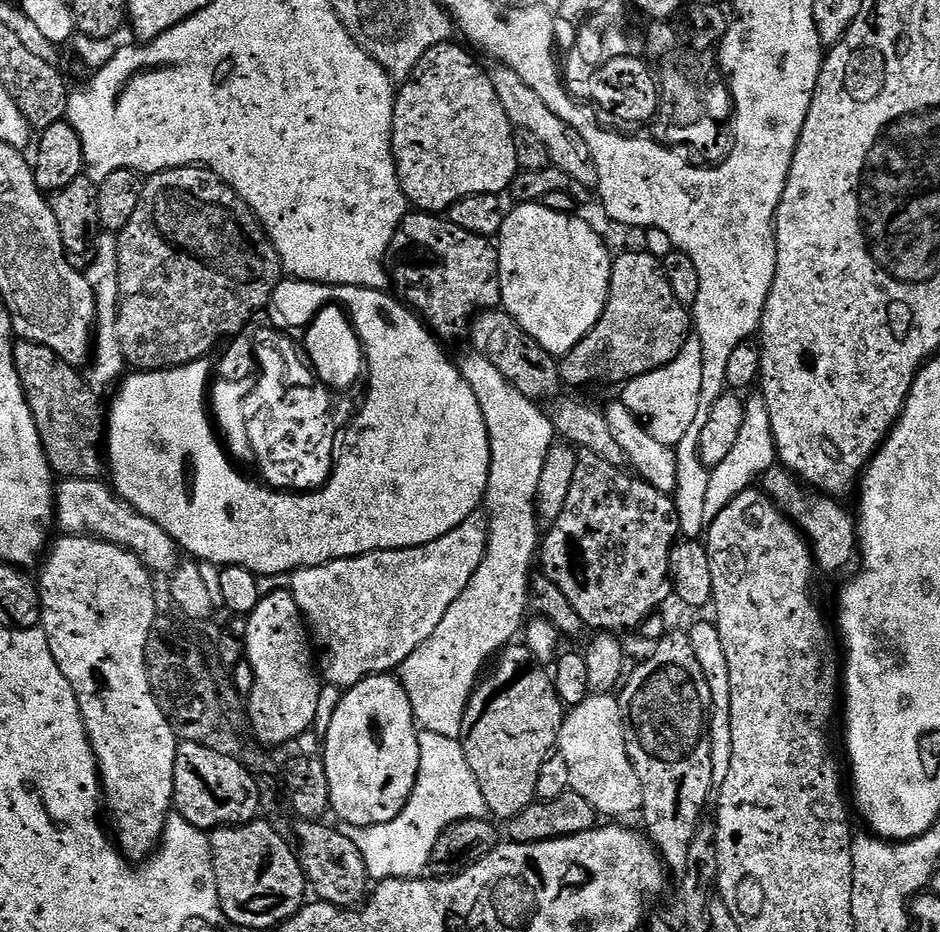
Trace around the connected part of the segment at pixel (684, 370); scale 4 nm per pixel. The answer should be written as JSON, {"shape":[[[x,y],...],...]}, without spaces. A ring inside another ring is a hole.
{"shape":[[[695,334],[689,336],[686,346],[682,346],[682,350],[678,354],[678,358],[674,358],[674,362],[670,362],[650,374],[642,374],[642,378],[634,378],[628,384],[623,385],[622,392],[624,392],[624,395],[622,395],[623,404],[629,408],[633,415],[643,421],[649,434],[656,438],[658,442],[671,446],[682,442],[682,438],[686,438],[686,430],[690,430],[694,418],[701,415],[702,342]]]}

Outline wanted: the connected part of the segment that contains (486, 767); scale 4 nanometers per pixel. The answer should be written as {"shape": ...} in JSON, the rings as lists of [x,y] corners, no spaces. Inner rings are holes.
{"shape":[[[509,646],[499,653],[495,661],[496,669],[492,673],[489,671],[479,681],[476,691],[468,699],[468,709],[464,715],[466,735],[462,740],[470,770],[474,770],[474,778],[482,790],[482,798],[486,798],[489,813],[493,817],[501,816],[501,821],[504,822],[514,814],[526,810],[526,806],[536,800],[542,762],[553,755],[566,715],[566,707],[555,690],[549,669],[533,656],[527,646],[516,647]]]}

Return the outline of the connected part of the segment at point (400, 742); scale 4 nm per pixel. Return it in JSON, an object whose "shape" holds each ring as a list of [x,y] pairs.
{"shape":[[[392,674],[368,676],[341,695],[330,730],[322,734],[322,761],[329,783],[331,811],[340,822],[359,828],[373,828],[402,814],[418,778],[418,725],[410,698]]]}

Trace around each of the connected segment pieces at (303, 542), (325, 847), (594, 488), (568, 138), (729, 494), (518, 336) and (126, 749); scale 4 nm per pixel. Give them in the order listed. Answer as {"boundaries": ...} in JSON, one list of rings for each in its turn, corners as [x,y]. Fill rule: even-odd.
{"boundaries":[[[[284,278],[284,279],[281,279],[281,281],[280,281],[280,283],[279,283],[279,284],[277,284],[277,285],[276,285],[276,289],[275,289],[275,290],[274,290],[274,294],[273,294],[273,295],[272,295],[272,303],[271,303],[271,307],[272,307],[272,308],[273,308],[273,309],[275,309],[275,308],[280,308],[280,307],[282,307],[282,306],[283,306],[283,304],[284,304],[284,300],[305,300],[305,302],[306,302],[306,303],[308,303],[308,304],[312,304],[312,303],[314,303],[314,304],[313,304],[313,305],[315,305],[315,304],[317,304],[317,307],[318,307],[318,308],[320,308],[320,307],[322,307],[322,306],[326,306],[326,305],[327,305],[327,304],[329,304],[329,303],[330,303],[330,302],[338,302],[338,303],[340,303],[340,304],[341,304],[341,306],[346,306],[346,307],[347,307],[347,309],[349,309],[349,310],[351,310],[351,312],[350,312],[350,314],[349,314],[349,315],[348,315],[348,317],[350,317],[350,318],[351,318],[351,320],[352,320],[352,323],[353,323],[353,324],[354,324],[354,325],[355,325],[355,327],[356,327],[356,332],[364,332],[364,336],[363,336],[363,338],[361,338],[361,340],[368,340],[368,344],[367,344],[367,345],[366,345],[366,346],[365,346],[365,348],[364,348],[364,352],[372,352],[372,357],[370,357],[370,359],[368,359],[368,360],[367,360],[367,361],[366,361],[366,364],[376,364],[376,368],[366,368],[366,384],[376,384],[376,388],[366,388],[366,398],[367,398],[367,399],[366,399],[366,400],[365,400],[365,402],[364,402],[364,412],[360,412],[360,413],[358,413],[358,414],[357,414],[357,416],[356,416],[356,421],[354,421],[354,422],[353,422],[353,424],[348,424],[348,425],[347,425],[347,428],[346,428],[346,431],[347,431],[347,432],[348,432],[348,433],[350,433],[350,434],[351,434],[351,435],[352,435],[352,436],[356,436],[356,464],[352,464],[352,460],[348,460],[348,464],[334,464],[334,467],[333,467],[333,470],[332,470],[332,474],[331,474],[331,476],[329,476],[329,477],[328,477],[328,483],[327,483],[327,484],[325,484],[325,485],[324,485],[324,487],[323,487],[323,488],[320,488],[320,489],[319,489],[319,490],[318,490],[318,494],[317,494],[317,495],[294,495],[294,496],[284,496],[284,495],[275,495],[275,494],[274,494],[274,493],[272,493],[272,492],[271,492],[271,490],[270,490],[270,489],[268,489],[268,488],[263,488],[263,487],[262,487],[262,486],[259,486],[259,487],[252,487],[252,482],[254,482],[254,480],[256,480],[256,478],[262,478],[262,476],[266,476],[266,474],[264,474],[264,468],[262,468],[262,462],[260,462],[260,456],[258,456],[258,450],[256,450],[256,448],[254,448],[254,446],[252,446],[252,442],[250,442],[250,438],[248,438],[248,420],[246,420],[246,404],[248,404],[248,398],[252,398],[252,394],[254,394],[254,392],[256,392],[256,390],[258,390],[258,386],[260,386],[260,382],[262,382],[262,378],[264,378],[264,374],[266,374],[266,358],[262,358],[262,352],[268,352],[268,330],[256,330],[256,331],[253,331],[253,332],[252,332],[252,333],[251,333],[251,335],[252,335],[252,337],[253,337],[253,338],[254,338],[254,342],[252,342],[252,354],[250,354],[250,368],[248,368],[248,372],[246,372],[246,374],[244,374],[244,376],[240,376],[240,378],[228,378],[228,376],[215,376],[215,375],[213,375],[213,372],[214,372],[214,364],[213,364],[213,361],[212,361],[212,360],[211,360],[211,359],[208,359],[208,358],[205,358],[205,359],[203,359],[203,360],[195,360],[195,361],[194,361],[194,362],[190,362],[190,363],[189,363],[189,364],[184,364],[184,365],[182,365],[182,366],[181,366],[181,368],[167,368],[167,369],[166,369],[166,370],[162,370],[162,371],[161,371],[161,372],[141,372],[141,371],[139,371],[139,370],[136,370],[136,371],[133,371],[133,372],[132,372],[132,373],[131,373],[131,374],[132,374],[132,375],[133,375],[133,376],[131,376],[131,374],[128,374],[128,375],[125,375],[125,376],[124,376],[124,377],[123,377],[123,380],[122,380],[122,383],[121,383],[121,384],[120,384],[120,385],[119,385],[119,387],[117,387],[117,388],[116,388],[116,389],[115,389],[115,392],[116,392],[116,391],[117,391],[117,392],[116,392],[116,397],[114,397],[114,398],[113,398],[113,400],[112,400],[112,408],[111,408],[111,404],[110,404],[110,407],[109,407],[109,408],[108,408],[108,409],[107,409],[107,412],[106,412],[106,460],[107,460],[107,463],[108,463],[108,464],[109,464],[109,465],[110,465],[110,476],[111,476],[111,472],[112,472],[112,480],[111,480],[111,479],[110,479],[110,484],[111,484],[111,487],[112,487],[112,488],[114,488],[114,489],[115,489],[115,491],[116,491],[116,493],[117,493],[117,495],[119,495],[119,496],[120,496],[120,497],[122,497],[122,499],[124,499],[124,500],[125,500],[125,501],[126,501],[126,502],[128,502],[128,503],[129,503],[129,504],[130,504],[130,506],[132,506],[132,507],[133,507],[133,508],[134,508],[134,510],[136,510],[136,511],[138,511],[138,512],[140,512],[140,513],[141,513],[141,514],[142,514],[142,515],[144,515],[144,516],[145,516],[145,517],[146,517],[146,518],[148,518],[148,519],[150,519],[150,521],[152,521],[152,522],[156,522],[156,523],[157,523],[157,524],[158,524],[158,526],[160,526],[160,527],[161,527],[161,528],[162,528],[162,530],[164,530],[164,531],[165,531],[165,532],[166,532],[166,534],[168,534],[168,535],[169,535],[169,536],[170,536],[170,538],[171,538],[171,539],[172,539],[172,540],[173,540],[173,542],[175,542],[175,544],[176,544],[176,545],[178,545],[178,546],[179,546],[179,547],[180,547],[180,548],[181,548],[181,549],[183,549],[183,551],[184,551],[184,552],[185,552],[185,553],[186,553],[186,551],[188,551],[188,552],[189,552],[189,554],[187,554],[187,555],[188,555],[188,556],[189,556],[189,557],[192,557],[192,558],[195,558],[195,559],[196,559],[196,560],[197,560],[197,561],[200,561],[200,562],[203,562],[203,561],[202,561],[202,560],[205,560],[205,562],[206,562],[206,563],[208,563],[208,564],[216,564],[216,565],[215,565],[215,566],[242,566],[242,567],[243,567],[243,568],[245,568],[245,569],[246,569],[246,570],[250,570],[250,571],[251,571],[251,572],[255,572],[255,573],[256,573],[256,575],[257,575],[257,576],[259,576],[259,577],[261,577],[261,578],[267,578],[267,576],[280,576],[280,575],[282,575],[282,574],[283,574],[283,572],[285,572],[285,574],[291,574],[291,573],[293,573],[293,572],[295,572],[295,571],[296,571],[296,569],[297,569],[297,568],[313,568],[313,567],[314,567],[314,566],[318,566],[318,565],[319,565],[319,564],[328,564],[328,563],[329,563],[329,562],[330,562],[330,561],[332,561],[332,560],[344,560],[344,559],[346,559],[346,555],[345,555],[345,554],[344,554],[344,552],[352,552],[352,553],[354,553],[354,555],[355,555],[355,556],[360,556],[360,555],[362,555],[362,551],[361,551],[361,550],[360,550],[360,548],[368,548],[368,549],[370,549],[370,551],[371,551],[371,552],[379,552],[379,551],[380,551],[380,550],[379,550],[379,549],[378,549],[378,547],[376,547],[376,544],[394,544],[394,545],[396,545],[396,547],[397,547],[397,548],[417,548],[417,547],[418,547],[418,546],[422,546],[422,545],[423,545],[423,544],[429,544],[429,543],[430,543],[430,542],[434,542],[434,541],[435,541],[435,540],[437,540],[437,539],[438,539],[438,538],[442,538],[442,537],[443,537],[443,536],[445,536],[445,535],[446,535],[446,533],[447,533],[447,532],[449,532],[449,531],[450,531],[450,530],[454,530],[454,529],[455,529],[455,528],[456,528],[456,527],[457,527],[457,526],[459,526],[459,525],[460,525],[460,523],[462,523],[462,522],[463,522],[463,521],[464,521],[464,519],[466,519],[466,517],[468,517],[468,516],[470,516],[470,515],[473,515],[473,513],[475,513],[475,512],[476,512],[476,511],[477,511],[477,509],[479,509],[479,508],[476,508],[476,507],[478,507],[478,506],[479,506],[479,504],[480,504],[480,507],[481,507],[481,504],[482,504],[482,501],[483,501],[483,500],[484,500],[484,499],[485,499],[485,496],[486,496],[486,493],[487,493],[487,491],[488,491],[488,471],[489,471],[489,470],[490,470],[490,442],[489,442],[489,441],[488,441],[488,431],[487,431],[487,430],[486,430],[486,422],[485,422],[485,421],[484,421],[484,419],[483,419],[483,418],[482,418],[482,410],[481,410],[481,409],[480,409],[480,407],[479,407],[479,406],[478,406],[478,398],[474,398],[474,390],[470,390],[470,386],[469,386],[469,385],[468,385],[468,384],[467,384],[467,383],[466,383],[466,382],[465,382],[465,380],[464,380],[464,379],[463,379],[463,378],[462,378],[462,374],[461,374],[461,373],[460,373],[460,369],[459,369],[459,367],[457,367],[457,365],[456,365],[456,364],[455,364],[455,363],[453,363],[453,361],[452,361],[452,364],[451,364],[451,362],[450,362],[450,361],[448,361],[448,356],[447,356],[447,354],[446,354],[446,353],[444,353],[444,352],[443,352],[443,350],[442,350],[442,349],[440,349],[440,348],[439,348],[439,346],[440,346],[440,347],[441,347],[441,345],[440,345],[440,344],[439,344],[439,343],[438,343],[438,340],[437,340],[437,337],[435,337],[435,336],[433,336],[433,335],[432,335],[432,333],[431,333],[431,332],[429,332],[429,331],[428,331],[428,329],[427,329],[427,327],[426,327],[426,325],[425,325],[425,323],[424,323],[424,321],[423,321],[423,320],[421,320],[421,319],[420,319],[420,317],[419,317],[419,316],[417,316],[417,315],[415,315],[415,314],[414,314],[414,313],[413,313],[413,311],[412,311],[412,309],[411,309],[411,308],[409,308],[409,307],[407,307],[407,306],[405,306],[405,305],[404,305],[404,304],[403,304],[403,303],[401,303],[401,301],[400,301],[400,300],[399,300],[399,299],[397,299],[397,297],[396,297],[396,296],[395,296],[395,295],[392,295],[392,294],[389,294],[389,296],[387,296],[387,295],[388,295],[388,294],[389,294],[389,293],[388,293],[388,292],[387,292],[387,291],[384,291],[384,290],[381,290],[381,289],[378,289],[378,288],[355,288],[355,287],[354,287],[354,286],[336,286],[336,285],[335,285],[335,284],[309,284],[309,283],[308,283],[308,281],[306,281],[306,280],[297,280],[297,279],[295,279],[295,278]],[[207,392],[208,392],[208,396],[209,396],[209,400],[208,400],[208,404],[209,404],[209,405],[208,405],[208,406],[206,406],[206,405],[204,405],[204,395],[206,395],[206,394],[207,394]]],[[[327,822],[297,823],[295,847],[298,849],[300,864],[304,867],[304,878],[311,891],[316,891],[315,899],[339,908],[356,908],[364,903],[370,892],[370,877],[358,846],[346,838],[339,828],[331,828]]],[[[581,451],[576,457],[574,478],[570,486],[570,494],[566,498],[566,506],[562,510],[558,522],[554,522],[547,529],[546,539],[538,549],[538,564],[539,567],[540,564],[544,567],[541,568],[543,575],[548,576],[550,582],[554,582],[558,586],[558,590],[562,590],[562,594],[566,594],[570,606],[574,606],[574,610],[578,610],[578,618],[582,618],[584,625],[589,629],[597,628],[595,631],[600,634],[621,634],[620,632],[628,632],[631,628],[639,629],[657,610],[660,610],[660,607],[668,599],[671,601],[674,596],[672,575],[670,574],[670,554],[673,544],[681,535],[676,504],[669,493],[659,492],[658,489],[641,479],[640,476],[632,472],[631,474],[623,472],[624,470],[621,465],[606,463],[602,458],[598,458],[598,454]]],[[[496,66],[496,69],[491,69],[490,75],[494,90],[498,90],[498,102],[502,102],[502,110],[506,110],[510,122],[519,130],[530,130],[530,134],[536,135],[546,145],[552,167],[570,174],[570,178],[582,182],[582,186],[589,190],[595,189],[600,182],[598,166],[594,166],[594,154],[590,154],[586,138],[562,122],[562,118],[558,118],[558,114],[554,114],[554,110],[550,110],[550,106],[546,106],[546,102],[542,102],[542,98],[538,98],[538,94],[534,94],[534,90],[530,90],[530,86],[526,86],[526,82],[522,82],[522,78],[518,78],[518,74],[509,68]]],[[[754,396],[754,399],[752,399],[752,400],[749,399],[747,401],[746,409],[745,409],[745,412],[744,412],[744,420],[742,422],[741,433],[738,434],[737,445],[735,445],[734,448],[732,450],[730,450],[729,457],[726,458],[725,461],[720,462],[718,464],[718,466],[716,466],[714,469],[711,469],[709,492],[706,493],[706,505],[705,505],[705,511],[704,511],[706,522],[708,524],[711,523],[714,520],[714,518],[716,518],[718,516],[718,514],[720,514],[722,512],[722,510],[724,510],[726,508],[726,506],[728,506],[730,504],[730,502],[732,502],[733,499],[738,496],[738,494],[740,492],[747,491],[753,485],[751,483],[753,482],[754,479],[756,479],[756,481],[757,481],[760,477],[763,477],[765,472],[767,472],[772,467],[775,467],[777,460],[778,460],[778,457],[777,457],[777,454],[776,454],[776,443],[774,442],[773,428],[770,426],[769,411],[766,410],[766,404],[765,404],[764,398],[761,397],[761,396]]],[[[489,310],[481,312],[472,322],[470,329],[471,347],[482,353],[502,374],[502,378],[509,380],[522,394],[526,394],[531,400],[544,402],[547,396],[559,397],[562,381],[560,379],[560,365],[557,357],[550,355],[541,344],[536,344],[522,326],[518,326],[515,318],[503,310]]],[[[64,534],[60,538],[61,540],[56,545],[53,543],[47,549],[46,559],[39,569],[39,571],[41,570],[40,576],[38,575],[40,627],[43,628],[46,638],[50,642],[50,654],[54,654],[54,662],[58,662],[62,674],[66,674],[66,678],[78,698],[78,706],[84,719],[84,728],[88,732],[88,741],[92,743],[92,752],[96,755],[96,766],[100,769],[102,796],[106,801],[107,811],[108,808],[112,811],[112,820],[116,823],[117,837],[115,836],[115,839],[118,841],[118,847],[129,861],[144,862],[160,847],[160,841],[164,839],[164,827],[174,808],[172,795],[174,794],[174,766],[176,765],[176,745],[178,743],[175,734],[172,733],[170,722],[166,722],[166,718],[154,698],[152,687],[148,681],[146,662],[144,661],[144,650],[147,647],[144,642],[145,632],[153,631],[154,622],[156,620],[157,623],[158,620],[158,592],[157,589],[156,592],[152,589],[154,576],[144,567],[143,562],[126,548],[120,548],[116,544],[95,539],[87,534]]]]}

